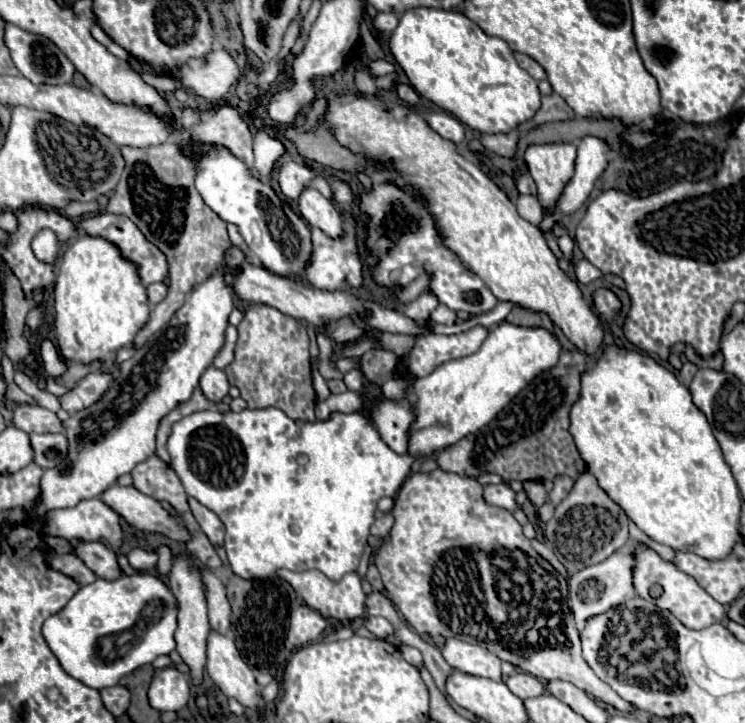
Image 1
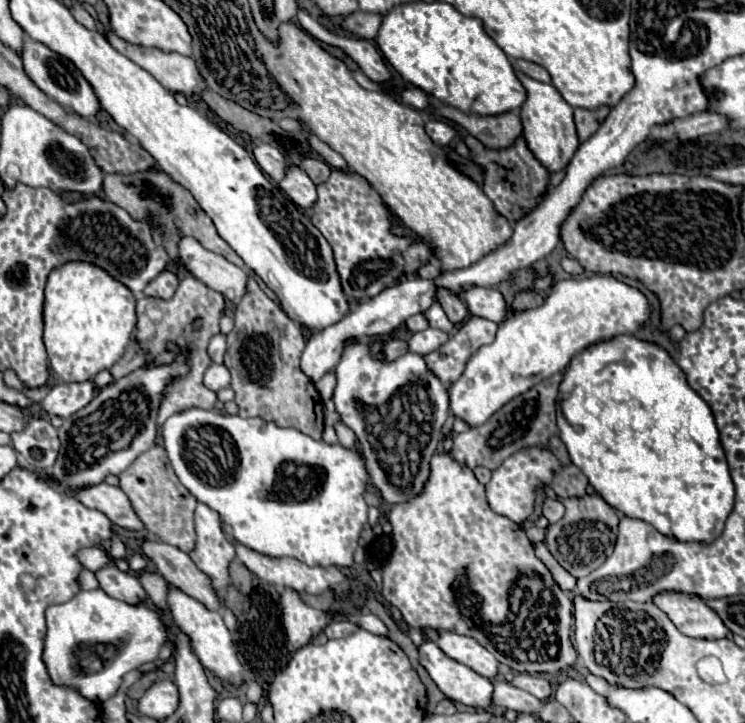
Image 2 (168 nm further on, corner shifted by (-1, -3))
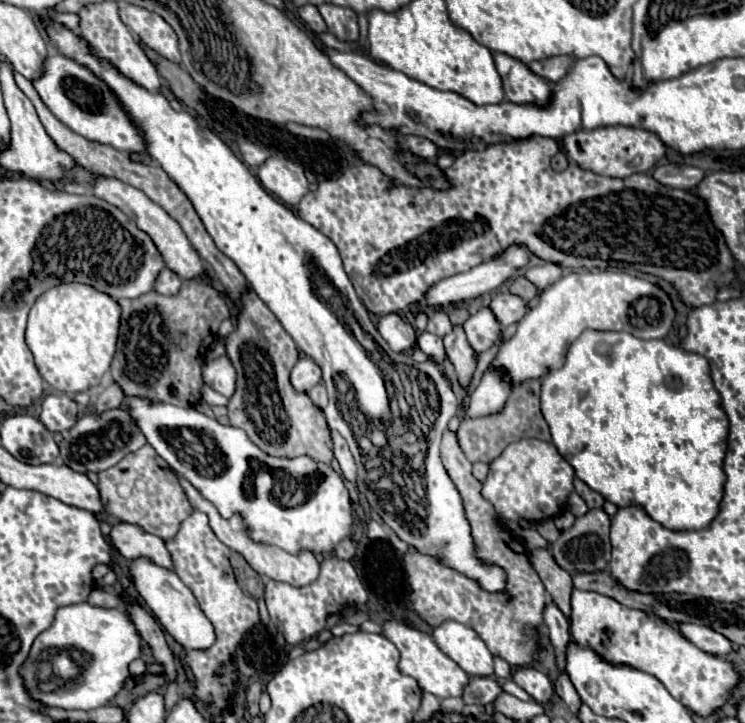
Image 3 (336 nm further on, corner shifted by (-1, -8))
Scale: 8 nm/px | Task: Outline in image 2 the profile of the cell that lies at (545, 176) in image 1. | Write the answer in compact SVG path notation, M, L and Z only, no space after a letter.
M516 67L514 71L526 89L526 101L520 107L520 119L524 125L528 147L544 167L556 173L558 169L570 163L574 151L578 149L578 135L576 135L574 119L572 119L572 107L564 101L564 97L558 93L554 85L530 79L528 75L522 75L522 71L518 71Z

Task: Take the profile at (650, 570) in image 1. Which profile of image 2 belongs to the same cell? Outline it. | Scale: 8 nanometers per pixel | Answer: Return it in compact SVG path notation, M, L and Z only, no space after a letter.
M662 591L654 595L654 603L668 613L680 633L694 639L722 639L728 635L722 619L696 595Z

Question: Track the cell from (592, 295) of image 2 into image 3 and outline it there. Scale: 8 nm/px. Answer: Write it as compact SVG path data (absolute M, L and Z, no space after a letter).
M572 272L562 276L558 282L554 282L552 286L548 286L538 304L530 308L530 312L518 322L516 334L506 340L498 354L494 356L494 360L490 362L488 370L496 372L496 370L504 370L502 378L510 384L510 386L518 386L526 380L532 378L544 378L550 370L558 370L564 366L566 362L566 352L570 348L570 344L584 332L584 330L624 330L630 332L638 338L664 338L672 326L674 320L674 308L670 298L654 284L624 274L624 272Z

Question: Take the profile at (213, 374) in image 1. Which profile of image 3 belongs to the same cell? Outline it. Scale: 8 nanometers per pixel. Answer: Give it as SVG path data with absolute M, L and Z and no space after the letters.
M226 356L206 362L202 368L202 376L210 388L224 394L226 398L230 398L234 394L236 372L234 372L234 366L230 364L230 360Z

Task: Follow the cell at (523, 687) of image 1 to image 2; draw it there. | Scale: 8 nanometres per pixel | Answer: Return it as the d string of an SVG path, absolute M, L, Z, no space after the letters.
M516 673L514 675L514 681L512 685L532 693L534 697L538 699L548 699L552 695L552 687L550 687L550 681L546 681L542 675L530 675L530 673Z

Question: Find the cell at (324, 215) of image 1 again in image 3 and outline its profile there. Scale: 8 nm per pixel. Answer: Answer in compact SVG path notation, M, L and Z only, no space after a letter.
M284 156L269 157L266 164L256 170L256 176L268 192L288 206L296 206L310 186L303 165Z

